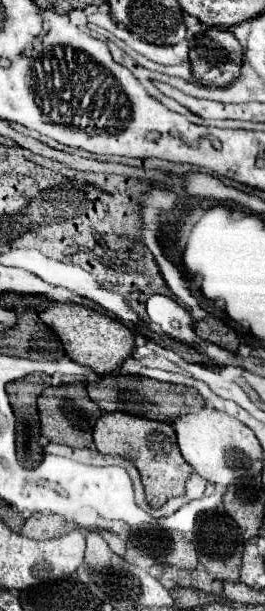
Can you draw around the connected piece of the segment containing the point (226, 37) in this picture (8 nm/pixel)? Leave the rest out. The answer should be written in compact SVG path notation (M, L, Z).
M209 28L191 40L189 62L203 86L229 86L239 76L243 48L231 32Z

